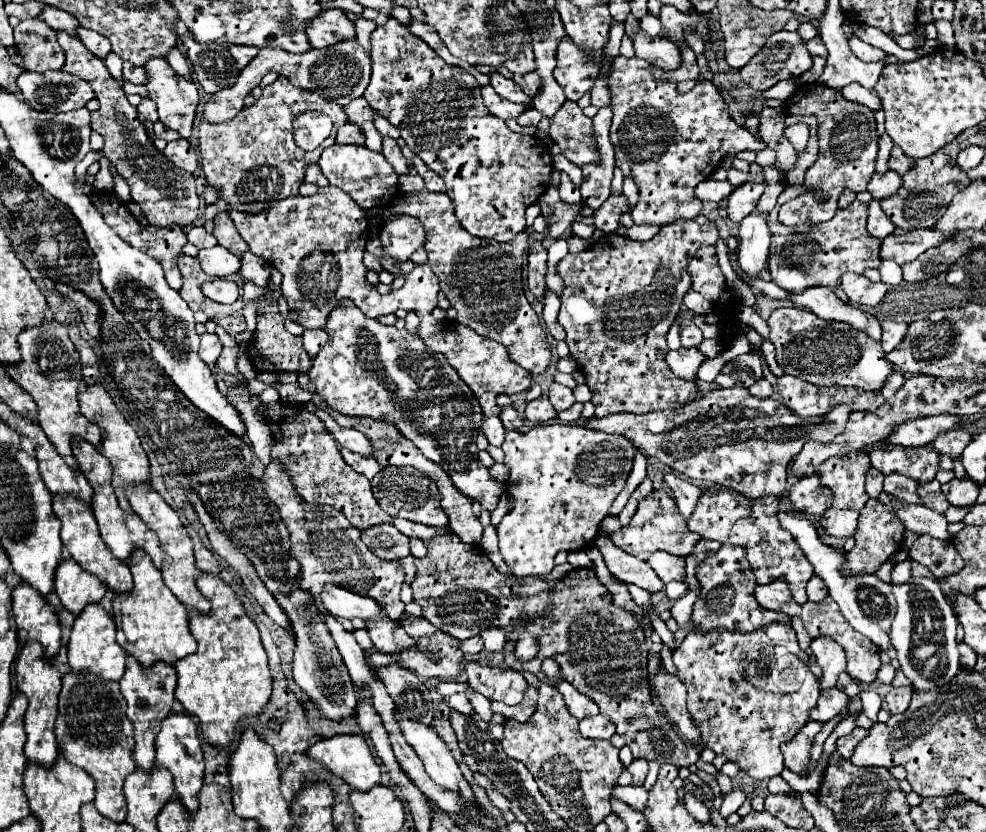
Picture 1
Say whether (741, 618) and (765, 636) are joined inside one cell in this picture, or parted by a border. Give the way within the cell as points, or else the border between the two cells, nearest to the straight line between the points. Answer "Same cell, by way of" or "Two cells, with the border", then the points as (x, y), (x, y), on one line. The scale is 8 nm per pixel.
Two cells, with the border (694, 627), (699, 627), (704, 631), (726, 628), (728, 631), (747, 633), (775, 622), (791, 623)

